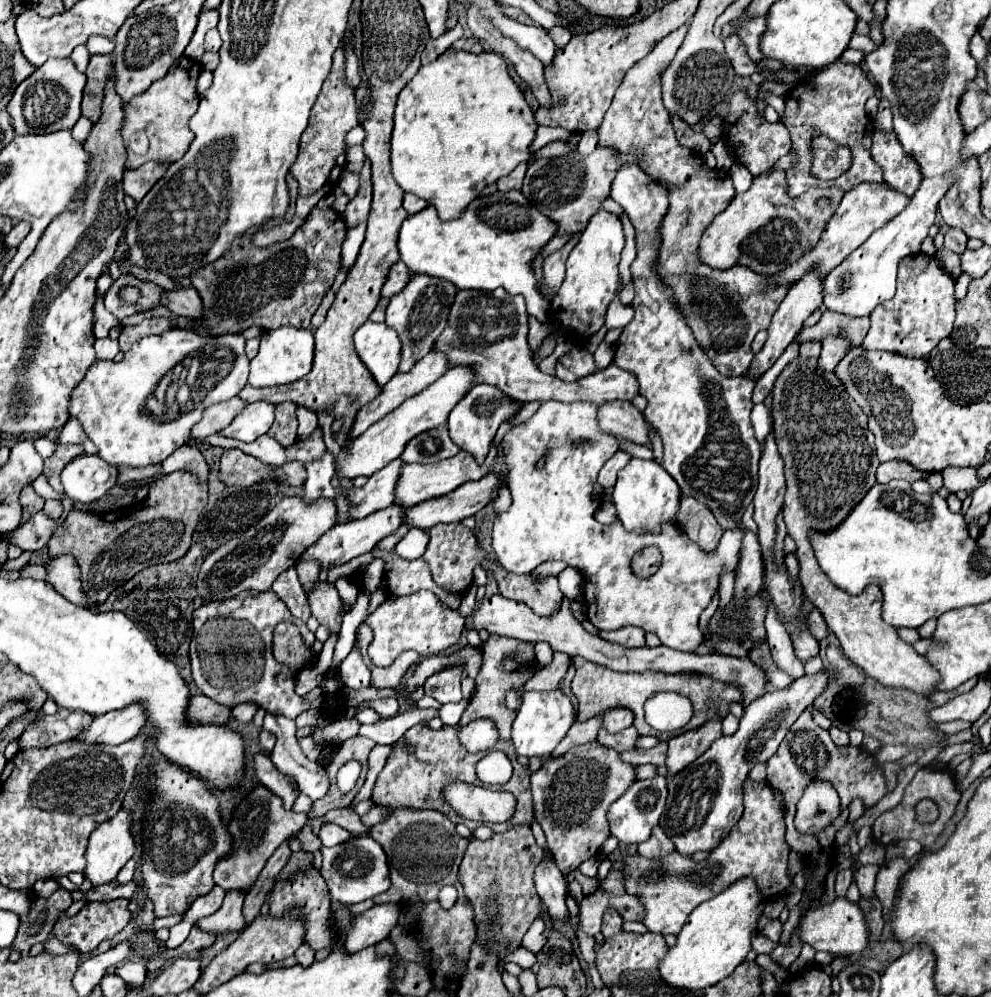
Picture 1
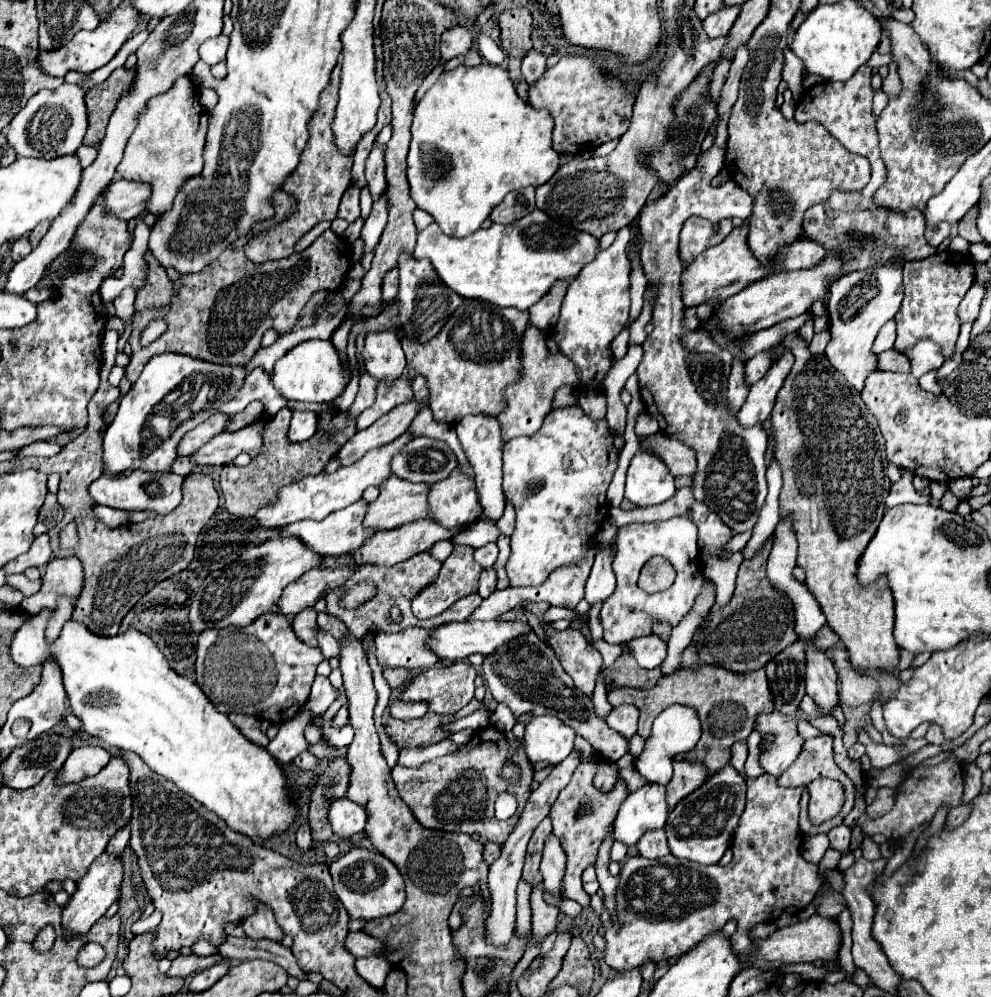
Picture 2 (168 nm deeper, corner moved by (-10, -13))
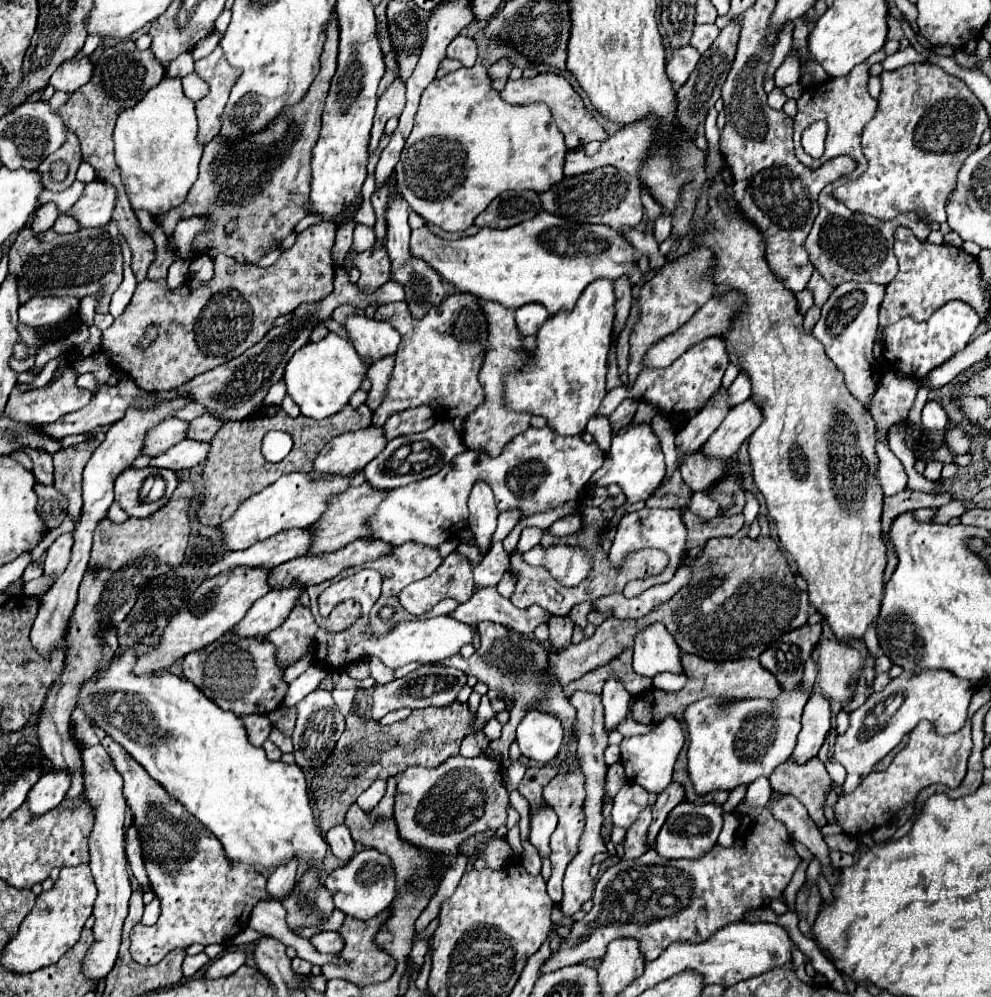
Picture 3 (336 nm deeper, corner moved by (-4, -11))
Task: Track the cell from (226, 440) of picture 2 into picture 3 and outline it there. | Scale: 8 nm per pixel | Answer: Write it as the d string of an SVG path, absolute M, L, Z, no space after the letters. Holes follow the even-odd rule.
M184 439L182 443L174 445L170 451L154 457L150 465L172 471L192 469L196 465L202 465L208 459L208 453L210 453L210 443L194 443L194 439Z

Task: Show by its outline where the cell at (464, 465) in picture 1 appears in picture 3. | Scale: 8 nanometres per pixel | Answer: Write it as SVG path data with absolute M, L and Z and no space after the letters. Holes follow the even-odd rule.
M362 483L360 487L350 487L342 495L336 495L330 499L330 505L326 513L312 525L314 537L312 537L312 555L318 553L330 553L338 551L338 547L346 547L346 543L368 537L370 535L370 517L378 509L378 503L388 495L388 491L378 491L376 487L370 487L370 483Z

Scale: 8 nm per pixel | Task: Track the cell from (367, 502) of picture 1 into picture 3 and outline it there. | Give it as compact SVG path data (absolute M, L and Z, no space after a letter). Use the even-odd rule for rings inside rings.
M290 529L280 531L278 535L272 535L270 539L264 539L262 543L254 543L246 551L234 551L226 557L218 559L210 571L208 577L218 575L230 567L246 565L246 567L276 567L280 563L286 563L294 557L308 555L312 547L312 529Z

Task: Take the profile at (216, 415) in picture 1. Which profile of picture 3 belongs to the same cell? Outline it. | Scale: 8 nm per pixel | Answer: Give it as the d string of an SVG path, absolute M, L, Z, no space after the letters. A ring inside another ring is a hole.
M178 417L162 421L148 433L144 453L160 455L162 451L168 451L170 447L174 447L174 443L180 443L186 439L186 427L190 427L190 423L184 419L178 419Z

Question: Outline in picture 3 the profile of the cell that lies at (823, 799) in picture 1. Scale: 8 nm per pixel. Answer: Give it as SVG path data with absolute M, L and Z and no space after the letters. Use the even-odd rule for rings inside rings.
M746 801L732 815L740 819L742 827L730 849L716 844L710 855L700 859L662 859L650 849L638 859L622 859L608 867L596 883L594 907L572 927L566 943L562 941L560 949L544 963L542 973L586 959L602 959L608 943L624 937L638 939L648 963L658 959L670 943L702 943L720 927L742 921L750 909L760 909L774 899L784 903L784 889L802 861L784 823L774 819L770 807L750 807Z

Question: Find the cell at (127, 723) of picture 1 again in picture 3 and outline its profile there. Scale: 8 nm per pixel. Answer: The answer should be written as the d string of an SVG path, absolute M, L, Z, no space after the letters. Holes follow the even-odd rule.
M50 769L46 775L42 775L28 793L32 815L42 815L54 809L66 797L66 789L70 789L70 771Z

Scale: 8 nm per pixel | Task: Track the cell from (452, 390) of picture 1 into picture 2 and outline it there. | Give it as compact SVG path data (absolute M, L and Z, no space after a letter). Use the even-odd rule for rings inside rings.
M404 433L402 437L398 437L396 441L392 441L392 445L384 445L380 449L372 449L360 461L356 461L354 465L340 467L334 473L310 475L310 477L304 477L304 479L300 479L296 483L284 485L276 493L276 501L270 503L270 505L266 505L266 507L262 507L262 509L258 509L258 513L254 515L254 519L264 529L286 527L286 525L296 523L296 521L302 521L302 519L322 521L330 513L334 513L338 509L344 509L344 507L360 501L366 487L370 487L370 485L378 487L380 481L384 481L384 477L390 477L392 471L388 469L388 461L392 461L392 453L396 453L396 449L400 445L404 445L404 441L412 441L412 435L410 433Z

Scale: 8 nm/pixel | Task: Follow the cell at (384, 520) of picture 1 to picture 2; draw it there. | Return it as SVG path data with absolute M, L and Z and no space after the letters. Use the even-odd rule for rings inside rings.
M310 569L300 579L284 589L280 601L276 601L278 613L288 619L294 619L306 607L312 607L318 599L322 599L328 589L342 585L356 569L336 569L336 573L324 573L324 569Z

